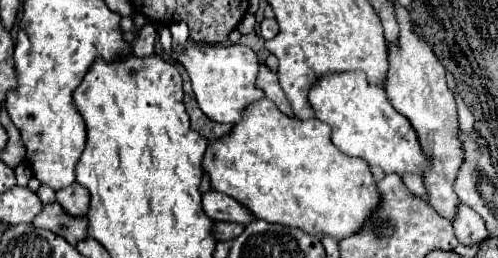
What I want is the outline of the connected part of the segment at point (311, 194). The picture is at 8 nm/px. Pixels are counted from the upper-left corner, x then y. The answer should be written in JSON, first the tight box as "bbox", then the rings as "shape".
{"bbox":[203,97,379,241],"shape":[[[263,97],[245,109],[243,121],[239,121],[227,135],[207,145],[203,155],[203,173],[207,173],[213,191],[233,197],[245,205],[255,219],[297,227],[315,237],[331,235],[339,241],[365,225],[379,205],[379,193],[367,161],[341,153],[331,143],[329,135],[331,129],[325,123],[317,119],[303,121],[297,117],[287,117]]]}

